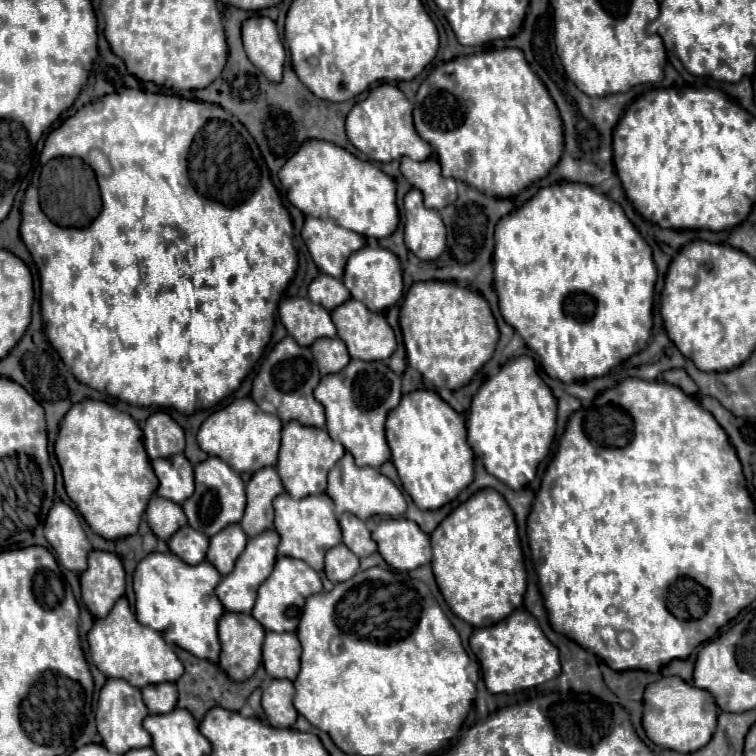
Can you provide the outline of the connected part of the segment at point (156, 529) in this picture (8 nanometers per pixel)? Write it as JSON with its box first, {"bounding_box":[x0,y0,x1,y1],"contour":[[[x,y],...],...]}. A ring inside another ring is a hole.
{"bounding_box":[146,494,186,540],"contour":[[[154,494],[146,508],[146,522],[160,540],[168,540],[180,526],[186,524],[186,516],[180,504]]]}

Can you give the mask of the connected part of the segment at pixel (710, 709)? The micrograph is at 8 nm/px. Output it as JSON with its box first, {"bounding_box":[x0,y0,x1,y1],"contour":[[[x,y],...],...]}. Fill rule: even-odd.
{"bounding_box":[642,676,718,752],"contour":[[[678,676],[662,678],[654,684],[648,684],[644,690],[642,726],[646,730],[646,736],[662,748],[676,752],[696,752],[696,748],[702,748],[712,738],[712,732],[716,728],[716,718],[718,718],[718,708],[712,696],[700,688],[690,686]]]}

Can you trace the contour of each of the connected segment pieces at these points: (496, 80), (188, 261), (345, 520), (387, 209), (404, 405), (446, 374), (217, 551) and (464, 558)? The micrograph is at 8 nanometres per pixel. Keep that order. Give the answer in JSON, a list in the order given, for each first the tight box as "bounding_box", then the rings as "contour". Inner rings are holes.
[{"bounding_box":[414,48,564,198],"contour":[[[502,48],[482,54],[454,58],[442,70],[438,66],[430,74],[440,78],[424,80],[414,98],[416,132],[434,148],[444,176],[452,176],[474,186],[480,192],[510,198],[528,188],[534,180],[544,178],[560,160],[564,148],[562,120],[546,86],[530,70],[520,48]]]},{"bounding_box":[20,92,298,414],"contour":[[[112,92],[102,96],[100,100],[86,104],[80,108],[74,116],[62,122],[60,128],[56,128],[44,142],[42,148],[42,160],[50,160],[40,174],[40,204],[36,198],[26,196],[22,202],[22,224],[20,224],[20,236],[30,250],[38,272],[40,272],[40,306],[42,306],[42,320],[44,320],[44,332],[56,348],[62,362],[72,370],[72,374],[82,382],[88,384],[94,390],[104,390],[114,398],[120,398],[134,406],[164,406],[178,410],[182,414],[192,414],[202,408],[210,408],[218,404],[222,398],[232,394],[244,376],[252,370],[252,366],[262,356],[264,346],[270,340],[272,326],[274,326],[274,312],[278,308],[278,300],[290,280],[294,278],[298,260],[293,244],[293,223],[290,220],[288,210],[280,202],[279,192],[276,192],[270,174],[262,168],[258,190],[240,206],[228,208],[220,202],[202,198],[190,184],[188,178],[188,150],[196,136],[196,132],[212,118],[220,120],[234,120],[224,108],[210,102],[200,100],[186,100],[178,96],[164,96],[164,94],[150,94],[150,92]],[[78,358],[78,366],[72,366],[72,362]]]},{"bounding_box":[338,512,376,556],"contour":[[[344,512],[338,518],[338,524],[342,528],[342,542],[356,554],[356,556],[370,556],[372,552],[376,552],[376,542],[372,540],[366,524],[352,516],[350,512]]]},{"bounding_box":[278,140,398,238],"contour":[[[306,140],[280,168],[278,178],[288,200],[306,216],[334,220],[342,228],[370,238],[386,238],[398,226],[396,188],[392,178],[332,142]]]},{"bounding_box":[386,390,474,510],"contour":[[[414,390],[402,396],[400,404],[388,412],[386,440],[404,490],[422,510],[438,510],[474,478],[474,454],[466,440],[464,418],[432,390]]]},{"bounding_box":[400,280,498,390],"contour":[[[442,280],[414,282],[410,286],[404,304],[400,306],[400,328],[410,368],[420,372],[422,378],[434,384],[436,388],[450,388],[450,390],[468,384],[472,376],[482,368],[482,364],[486,364],[492,358],[498,342],[498,326],[482,294],[470,288],[462,288],[454,282],[442,282]]]},{"bounding_box":[206,524,248,576],"contour":[[[228,524],[210,538],[206,560],[224,576],[224,572],[232,570],[232,560],[244,550],[244,540],[248,540],[248,536],[244,536],[240,524]]]},{"bounding_box":[430,488,526,628],"contour":[[[492,488],[478,490],[452,510],[430,534],[432,570],[450,610],[474,628],[496,624],[522,606],[526,570],[518,544],[514,512]]]}]

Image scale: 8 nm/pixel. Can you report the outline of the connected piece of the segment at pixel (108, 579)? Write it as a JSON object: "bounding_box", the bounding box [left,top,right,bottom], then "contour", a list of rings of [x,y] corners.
{"bounding_box":[80,550,126,618],"contour":[[[92,550],[88,554],[88,568],[80,574],[80,584],[86,608],[96,618],[104,618],[126,588],[122,560],[112,552]]]}

